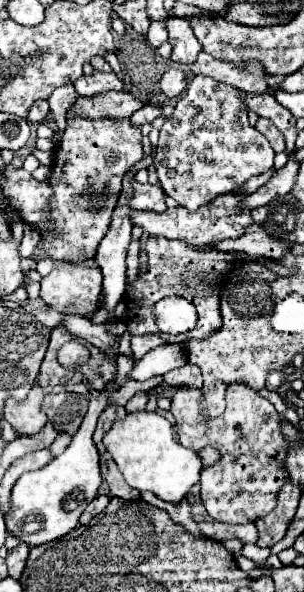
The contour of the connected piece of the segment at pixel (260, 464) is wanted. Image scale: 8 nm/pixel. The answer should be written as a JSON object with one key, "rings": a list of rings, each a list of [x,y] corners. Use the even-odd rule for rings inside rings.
{"rings":[[[232,382],[232,386],[228,386],[226,410],[214,420],[202,420],[198,410],[200,396],[202,392],[198,388],[178,388],[172,396],[170,412],[176,420],[182,446],[194,452],[200,452],[204,446],[212,446],[222,454],[218,464],[202,468],[200,472],[202,504],[218,522],[256,522],[276,508],[278,492],[284,486],[288,440],[282,434],[282,418],[274,406],[246,382]]]}

